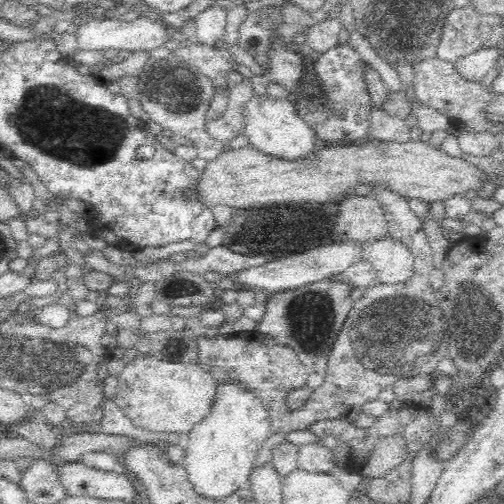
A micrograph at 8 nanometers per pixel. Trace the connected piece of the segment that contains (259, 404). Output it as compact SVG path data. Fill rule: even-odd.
M230 378L228 382L218 382L214 387L214 400L207 413L187 432L183 446L185 457L182 460L188 479L194 490L210 499L228 496L239 488L246 488L250 469L259 453L264 439L271 431L270 417L262 399L256 396L246 384Z

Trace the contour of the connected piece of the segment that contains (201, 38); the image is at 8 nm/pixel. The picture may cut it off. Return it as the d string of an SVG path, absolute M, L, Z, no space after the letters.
M216 4L208 7L195 18L197 41L208 45L219 45L224 34L227 6Z

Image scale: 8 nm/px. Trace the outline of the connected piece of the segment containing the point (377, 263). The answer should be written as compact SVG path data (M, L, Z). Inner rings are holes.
M389 235L368 245L366 259L382 285L404 282L413 271L411 252Z

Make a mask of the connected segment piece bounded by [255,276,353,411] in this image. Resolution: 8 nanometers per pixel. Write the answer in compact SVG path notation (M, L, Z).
M324 279L297 287L288 287L274 291L264 302L264 315L256 322L255 330L270 336L276 344L284 344L297 353L300 362L306 367L308 377L300 388L287 390L283 396L286 410L298 411L304 408L308 398L326 377L327 348L331 345L337 330L345 321L346 315L353 305L350 297L352 287L343 279Z

